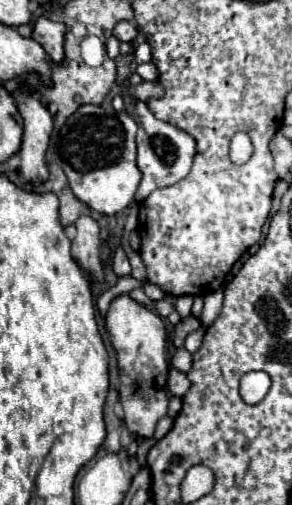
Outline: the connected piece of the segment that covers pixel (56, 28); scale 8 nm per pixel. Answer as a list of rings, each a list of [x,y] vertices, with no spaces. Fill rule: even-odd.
[[[40,16],[34,24],[32,40],[36,40],[46,50],[52,62],[60,64],[64,58],[64,32],[66,26],[62,22],[52,22],[50,18]]]

